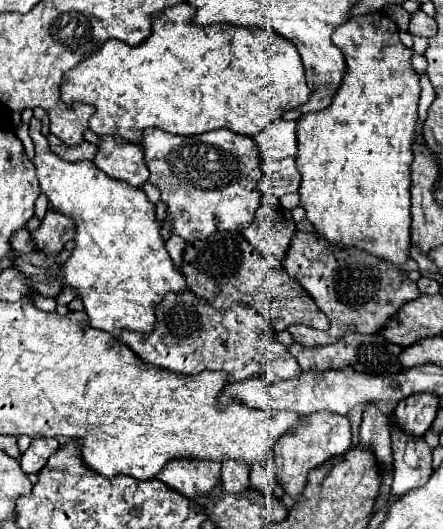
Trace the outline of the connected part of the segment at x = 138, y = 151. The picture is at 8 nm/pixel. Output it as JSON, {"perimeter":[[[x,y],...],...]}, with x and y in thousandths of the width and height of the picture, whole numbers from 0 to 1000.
{"perimeter":[[[264,255],[228,259],[223,285],[210,308],[228,316],[228,323],[237,323],[246,335],[282,342],[296,353],[318,353],[336,338],[336,319],[323,301],[323,278]]]}

